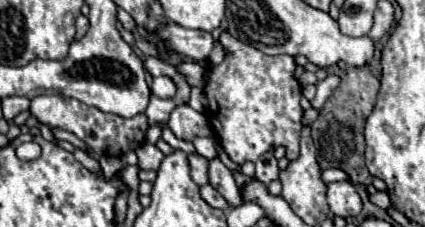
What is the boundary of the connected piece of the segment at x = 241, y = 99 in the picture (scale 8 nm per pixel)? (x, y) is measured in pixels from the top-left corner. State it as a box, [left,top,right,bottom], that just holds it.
[204,31,304,165]

